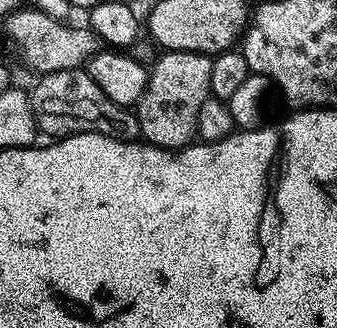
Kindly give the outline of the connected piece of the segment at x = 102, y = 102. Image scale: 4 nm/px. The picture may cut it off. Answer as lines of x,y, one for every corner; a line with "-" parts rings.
69,68
59,72
47,72
29,93
34,120
38,123
39,133
50,138
75,136
85,132
95,132
114,136
117,140
134,142
141,137
140,122
137,115
127,105
112,102
85,70

